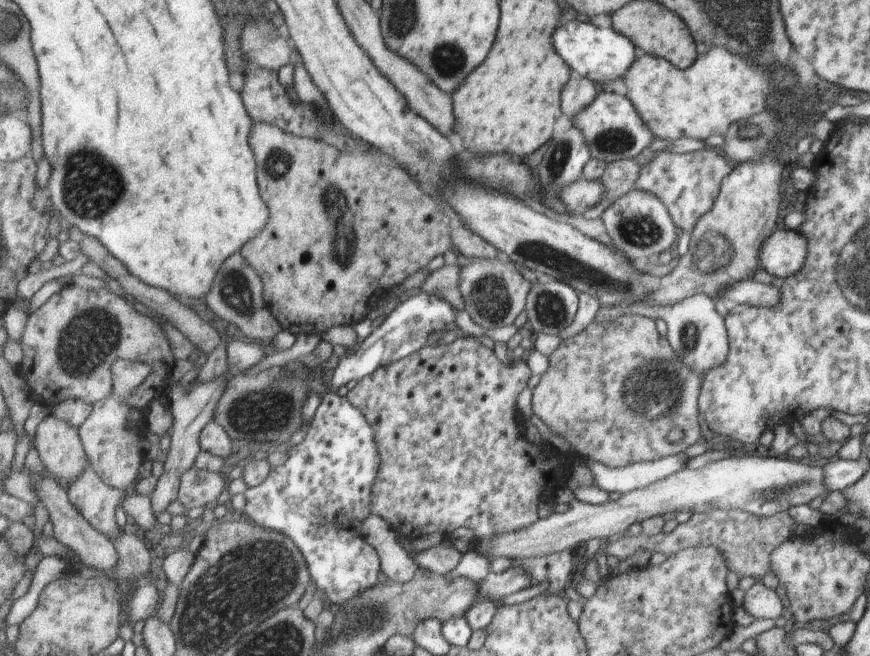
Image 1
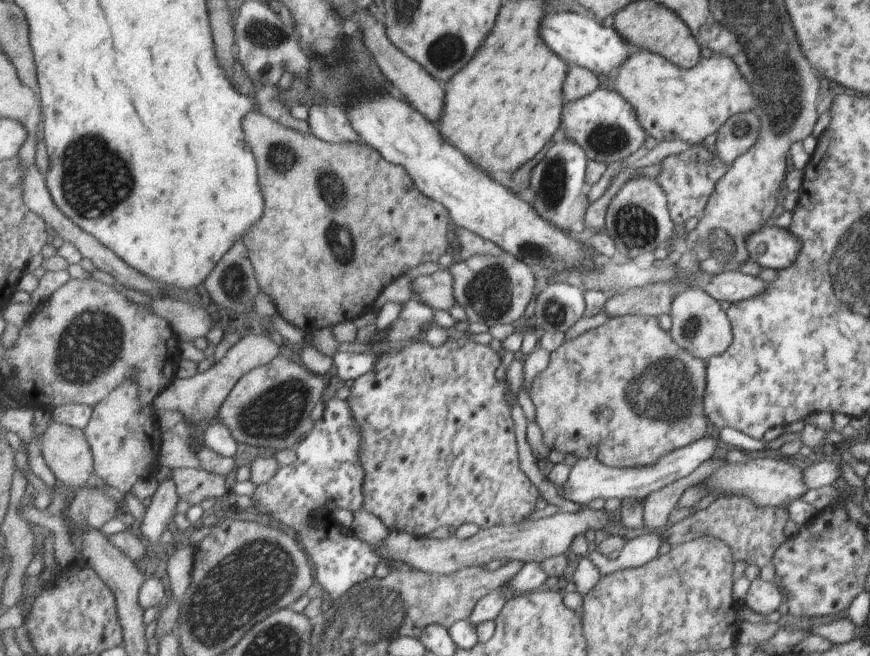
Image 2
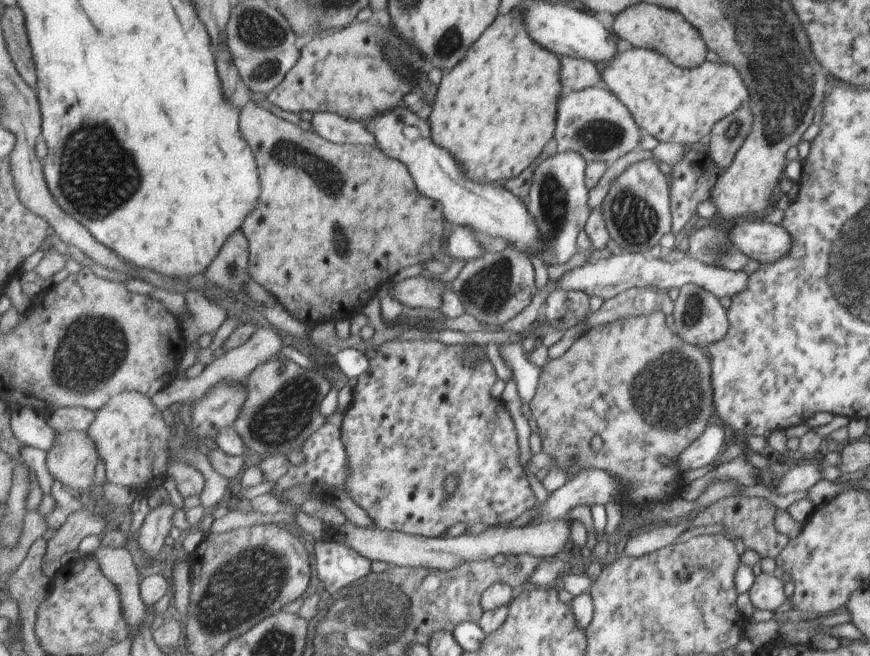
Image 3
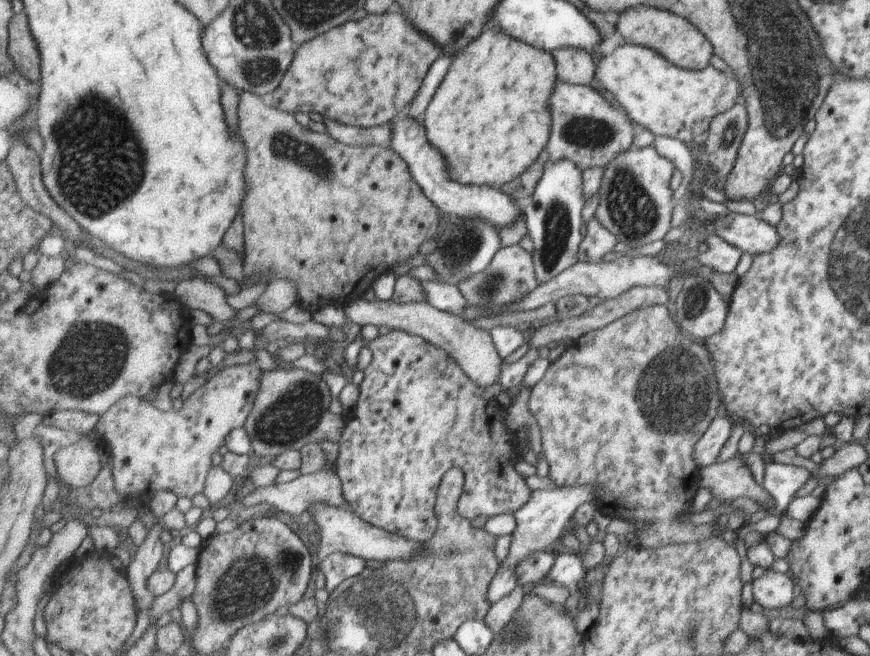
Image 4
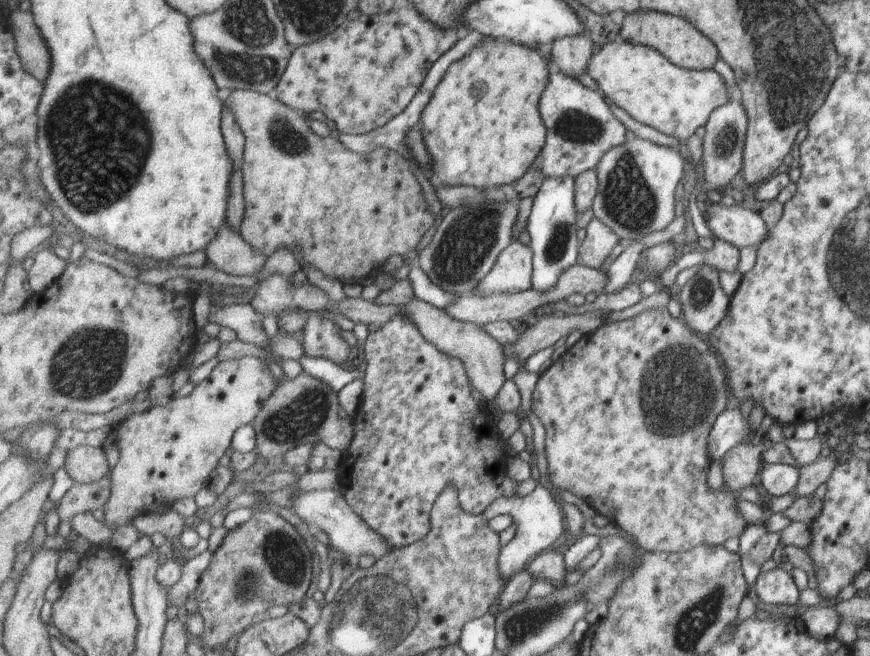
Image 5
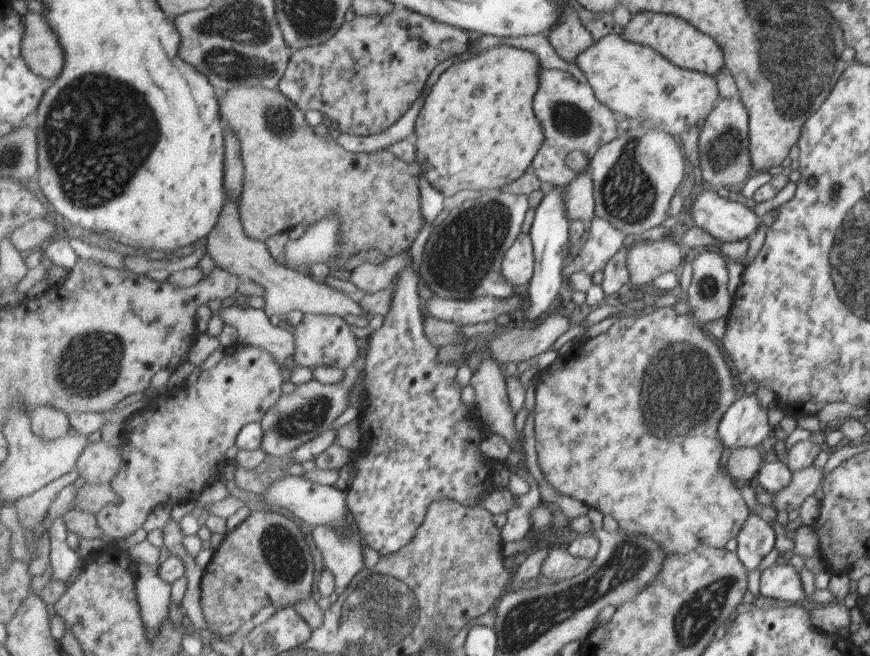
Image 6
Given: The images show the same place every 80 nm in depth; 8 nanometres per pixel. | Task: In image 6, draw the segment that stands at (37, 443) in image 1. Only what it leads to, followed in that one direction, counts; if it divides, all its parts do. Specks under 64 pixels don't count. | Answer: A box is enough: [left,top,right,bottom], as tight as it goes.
[78,442,122,484]

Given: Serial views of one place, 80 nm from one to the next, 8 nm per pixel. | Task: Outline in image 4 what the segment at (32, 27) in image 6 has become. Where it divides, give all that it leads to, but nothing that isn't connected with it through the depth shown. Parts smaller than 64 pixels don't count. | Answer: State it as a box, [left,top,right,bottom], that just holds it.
[9,14,42,83]

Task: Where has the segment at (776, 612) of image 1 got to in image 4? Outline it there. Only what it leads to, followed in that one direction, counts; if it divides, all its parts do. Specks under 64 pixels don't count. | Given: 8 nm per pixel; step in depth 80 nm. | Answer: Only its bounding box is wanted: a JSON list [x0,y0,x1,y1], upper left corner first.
[751,570,797,608]

